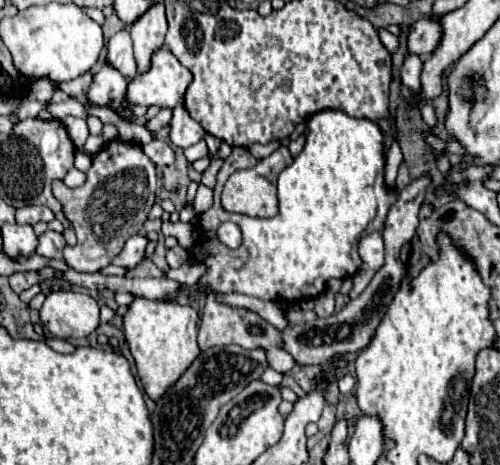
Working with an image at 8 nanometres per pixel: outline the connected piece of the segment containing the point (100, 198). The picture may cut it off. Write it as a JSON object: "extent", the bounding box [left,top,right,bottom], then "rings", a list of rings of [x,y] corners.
{"extent":[53,140,157,272],"rings":[[[111,140],[103,146],[101,152],[97,152],[91,170],[87,172],[87,182],[83,186],[67,188],[63,182],[57,180],[53,184],[53,192],[61,200],[63,212],[77,234],[77,244],[65,246],[63,250],[65,264],[77,272],[99,272],[101,268],[109,266],[113,258],[123,250],[127,238],[135,236],[141,230],[143,222],[147,220],[147,212],[155,204],[155,188],[157,188],[157,174],[153,162],[143,154],[141,146],[123,140]]]}

